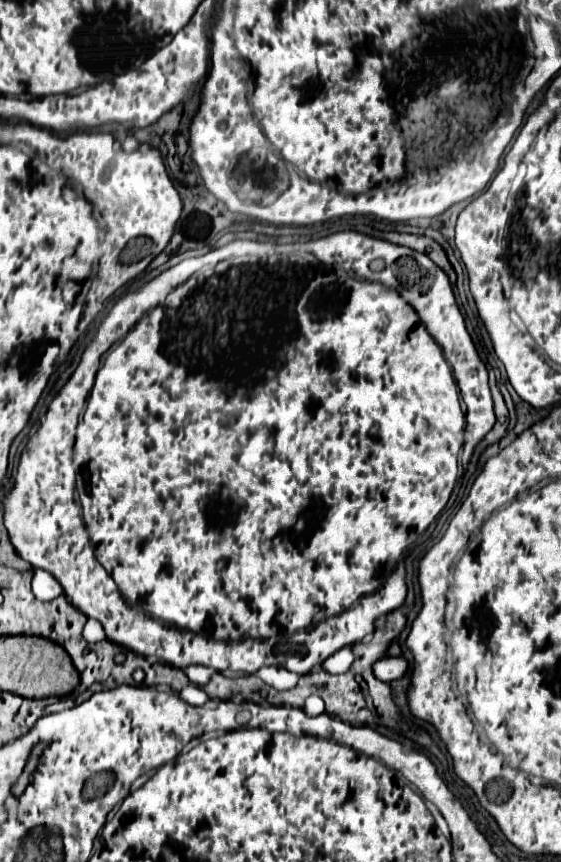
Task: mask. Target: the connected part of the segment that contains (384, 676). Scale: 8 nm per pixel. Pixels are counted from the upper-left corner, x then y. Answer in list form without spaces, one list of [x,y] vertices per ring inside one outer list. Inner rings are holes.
[[[383,656],[381,660],[375,662],[373,666],[373,674],[375,678],[379,678],[381,682],[391,682],[401,678],[407,672],[407,662],[405,658],[391,658],[391,656]]]

